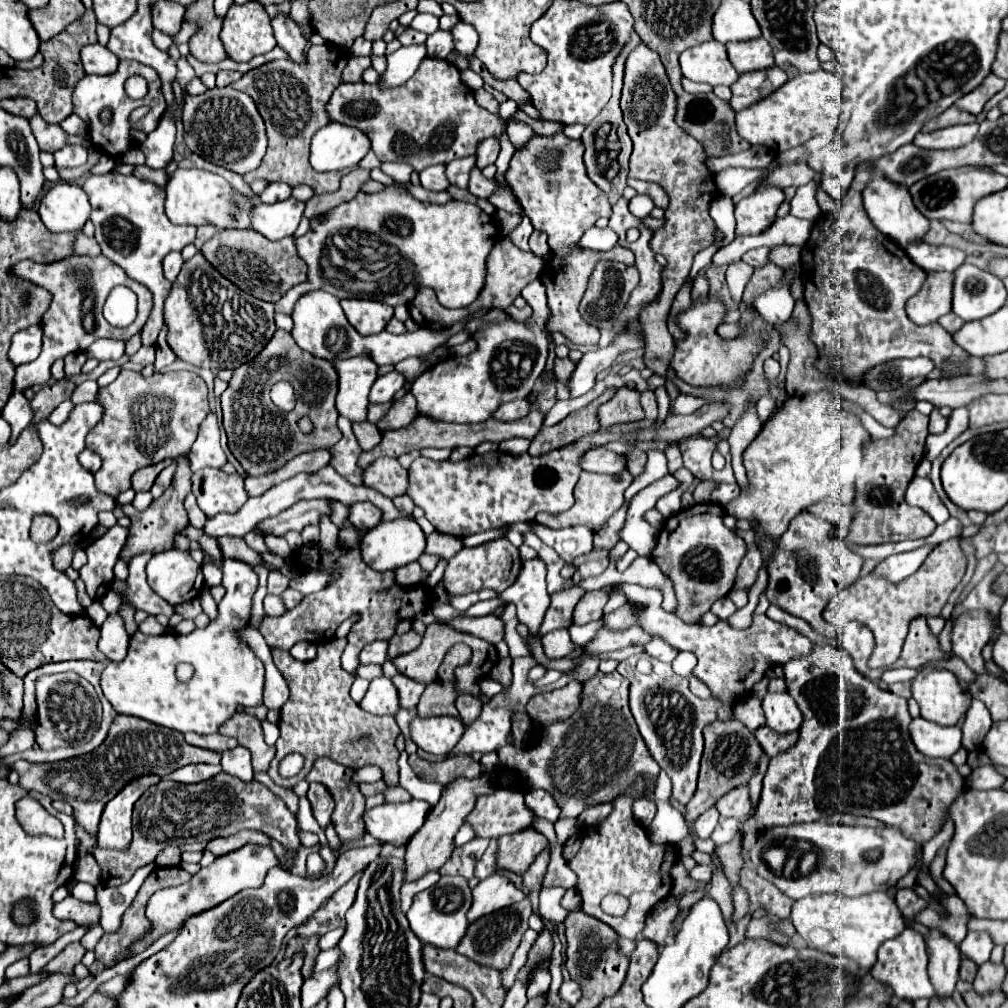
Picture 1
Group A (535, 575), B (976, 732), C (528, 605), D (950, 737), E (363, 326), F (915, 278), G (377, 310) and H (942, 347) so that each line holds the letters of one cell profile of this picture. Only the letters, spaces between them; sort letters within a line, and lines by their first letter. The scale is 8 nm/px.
A C
B
D
E G
F H

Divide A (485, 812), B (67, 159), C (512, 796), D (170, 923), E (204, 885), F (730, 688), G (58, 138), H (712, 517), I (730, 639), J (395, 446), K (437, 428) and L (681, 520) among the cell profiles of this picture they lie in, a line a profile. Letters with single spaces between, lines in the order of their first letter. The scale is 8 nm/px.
A C
B
D E
F I
G
H L
J K

